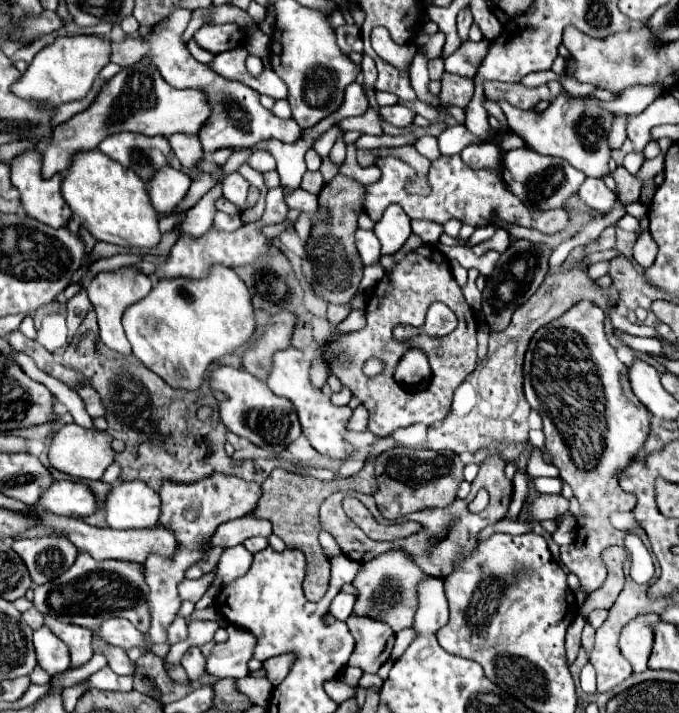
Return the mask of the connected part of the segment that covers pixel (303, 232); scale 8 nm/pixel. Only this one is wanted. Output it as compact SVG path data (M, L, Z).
M303 213L297 223L295 223L295 231L299 233L299 237L305 246L307 244L307 239L309 239L309 233L311 233L311 221L309 221L309 215Z

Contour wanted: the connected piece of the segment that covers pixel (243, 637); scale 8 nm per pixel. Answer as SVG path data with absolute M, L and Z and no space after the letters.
M229 625L227 633L229 639L213 647L211 657L207 659L207 673L215 675L217 679L241 679L245 677L245 665L253 657L257 639L247 629L235 625Z

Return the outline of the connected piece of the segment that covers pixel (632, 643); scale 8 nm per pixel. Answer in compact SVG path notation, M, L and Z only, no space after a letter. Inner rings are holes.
M643 615L631 621L621 631L621 653L631 663L635 673L647 671L647 661L651 657L651 643L655 641L655 623L659 623L659 615Z

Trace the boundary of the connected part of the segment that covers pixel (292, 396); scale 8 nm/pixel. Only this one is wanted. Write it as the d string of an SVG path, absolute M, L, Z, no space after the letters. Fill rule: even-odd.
M295 347L279 351L273 357L273 365L275 367L267 379L267 385L275 395L287 397L293 403L299 423L301 423L301 429L303 429L303 435L309 439L309 443L321 455L327 455L331 459L347 459L353 453L351 443L345 439L345 433L349 431L347 423L353 415L353 409L349 405L341 405L341 407L333 405L331 397L327 397L323 393L323 389L317 389L315 385L311 385L311 379L309 379L311 361L305 357L303 351L299 351Z

